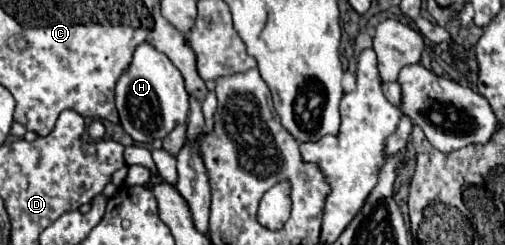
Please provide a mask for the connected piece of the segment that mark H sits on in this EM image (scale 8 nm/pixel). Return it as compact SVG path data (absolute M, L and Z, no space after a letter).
M148 43L140 45L134 51L130 69L118 79L116 109L120 113L120 125L136 143L164 139L176 125L188 121L190 97L184 87L182 73L172 65L172 61L164 53L156 51Z

